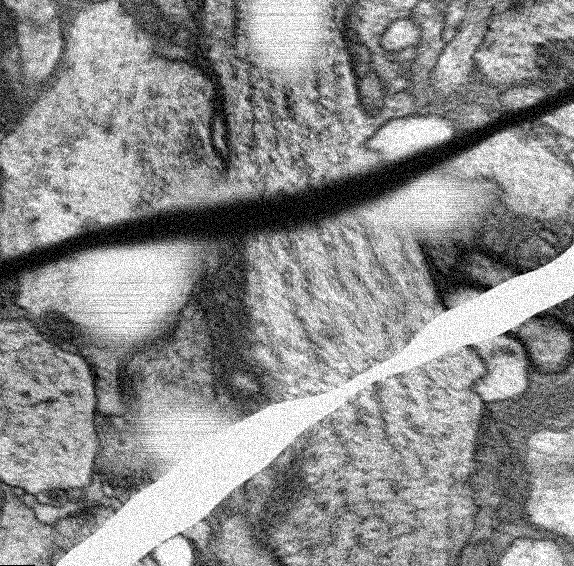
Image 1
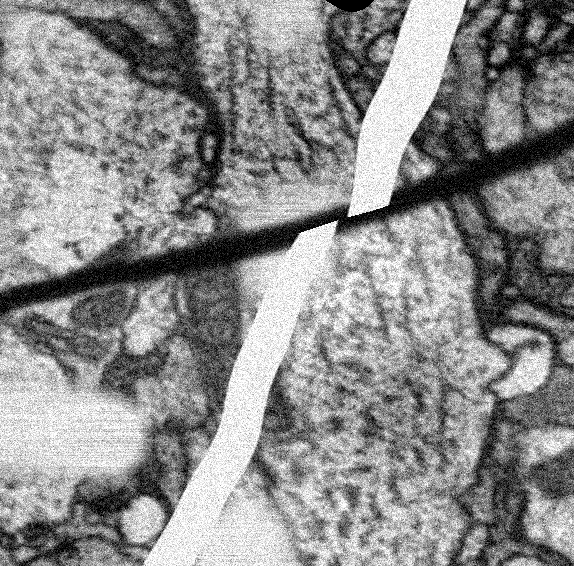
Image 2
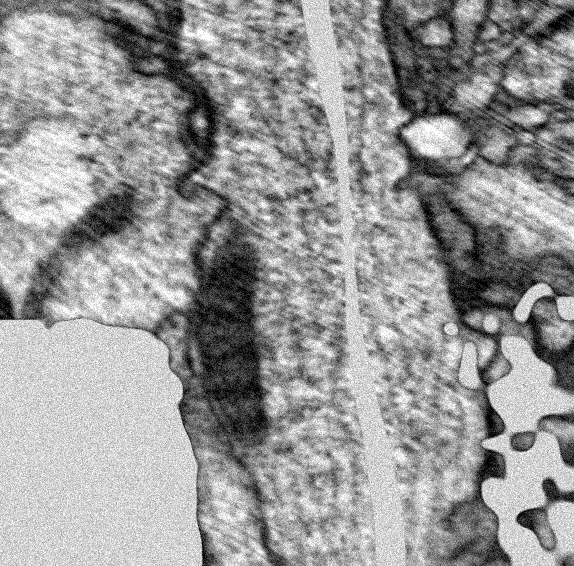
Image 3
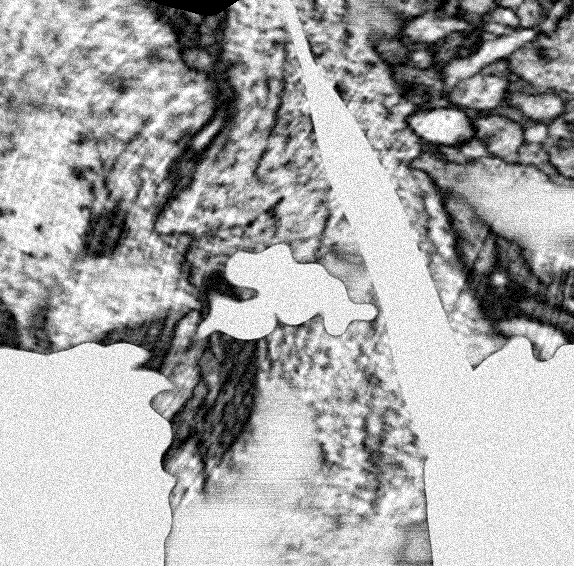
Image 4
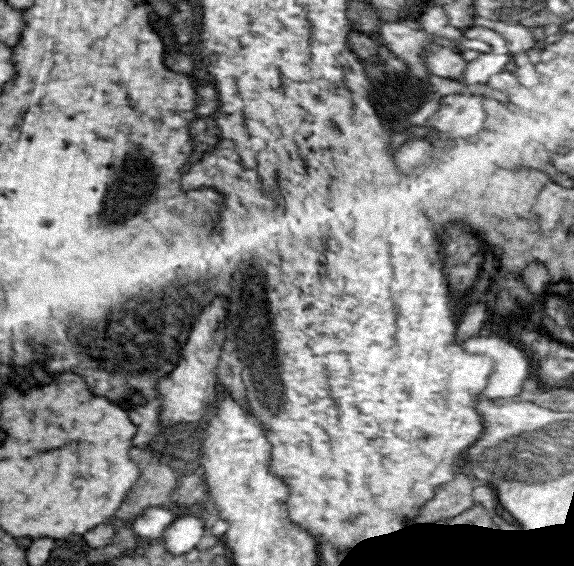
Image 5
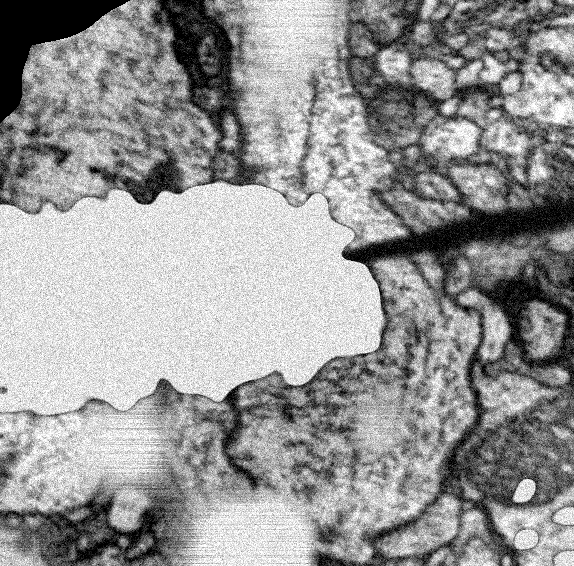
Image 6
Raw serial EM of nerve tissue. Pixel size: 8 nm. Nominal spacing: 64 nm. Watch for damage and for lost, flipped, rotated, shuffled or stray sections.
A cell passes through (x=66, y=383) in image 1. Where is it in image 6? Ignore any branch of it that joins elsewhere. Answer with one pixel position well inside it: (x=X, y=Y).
(x=49, y=442)

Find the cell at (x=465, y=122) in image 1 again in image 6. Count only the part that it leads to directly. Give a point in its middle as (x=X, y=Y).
(x=483, y=189)

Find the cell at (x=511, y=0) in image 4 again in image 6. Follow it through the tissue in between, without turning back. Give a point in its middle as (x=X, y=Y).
(x=497, y=39)

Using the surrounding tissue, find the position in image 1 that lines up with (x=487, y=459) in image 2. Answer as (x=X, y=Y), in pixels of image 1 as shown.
(x=481, y=453)

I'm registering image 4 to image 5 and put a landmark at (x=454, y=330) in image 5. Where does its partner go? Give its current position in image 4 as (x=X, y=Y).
(x=476, y=309)

